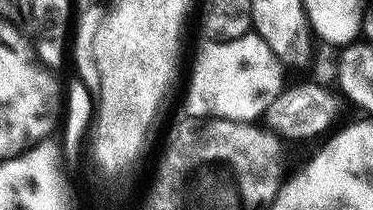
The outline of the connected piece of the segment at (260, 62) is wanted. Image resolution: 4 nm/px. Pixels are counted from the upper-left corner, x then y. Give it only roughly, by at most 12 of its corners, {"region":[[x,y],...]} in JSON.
{"region":[[254,30],[204,43],[186,115],[255,122],[285,89]]}

